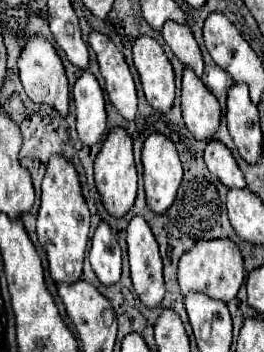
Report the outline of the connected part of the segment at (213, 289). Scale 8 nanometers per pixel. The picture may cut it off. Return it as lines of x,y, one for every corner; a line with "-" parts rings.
230,239
198,241
190,251
186,251
180,257
178,283
180,283
182,295
190,291
198,291
220,301
234,299
238,289
244,283
244,259
242,259
242,253
238,251
238,245

